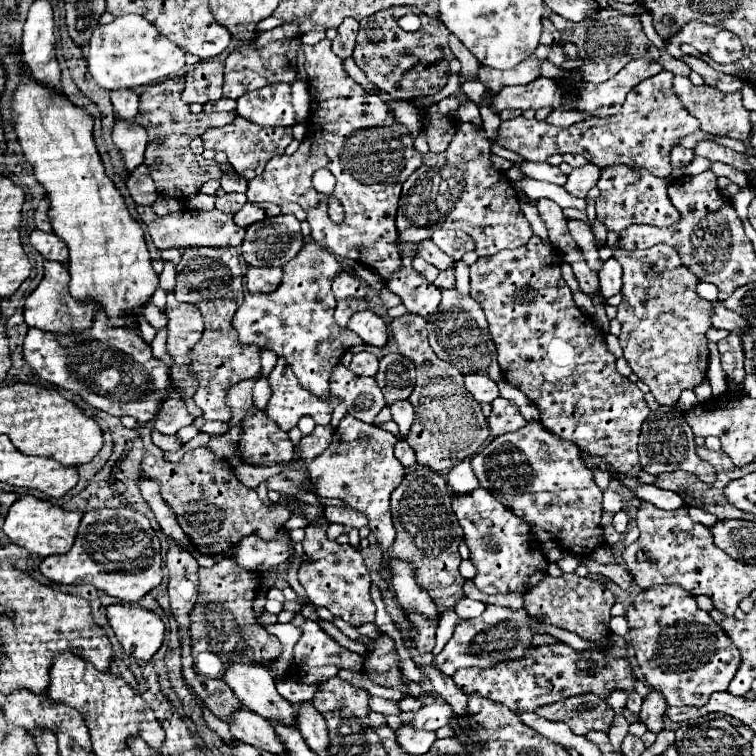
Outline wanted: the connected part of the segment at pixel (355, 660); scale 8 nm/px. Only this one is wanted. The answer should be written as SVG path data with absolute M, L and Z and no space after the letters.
M296 613L292 625L302 629L302 637L294 647L294 663L298 667L322 667L322 665L338 665L342 669L362 669L362 657L338 645L332 637L328 637L318 623L304 619Z

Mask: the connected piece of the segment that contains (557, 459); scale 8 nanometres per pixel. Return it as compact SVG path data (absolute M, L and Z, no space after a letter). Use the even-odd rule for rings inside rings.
M530 421L526 427L522 427L516 433L506 433L502 441L498 437L482 449L474 459L472 459L474 473L484 489L490 489L490 493L514 515L524 519L530 525L538 525L550 533L556 535L558 543L580 557L588 557L594 553L596 547L606 547L604 543L604 533L602 533L602 491L596 487L592 471L582 463L580 459L580 449L570 443L570 441L560 441L554 437L540 421Z

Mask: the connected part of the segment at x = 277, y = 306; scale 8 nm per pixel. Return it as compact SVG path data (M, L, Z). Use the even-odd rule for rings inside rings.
M306 243L302 253L284 265L284 277L274 293L246 293L244 303L234 315L234 329L240 341L254 343L260 349L272 349L274 353L288 359L298 381L310 393L328 399L330 373L340 363L342 355L352 347L360 345L362 339L346 327L334 323L336 299L330 283L342 269L338 259L316 243Z

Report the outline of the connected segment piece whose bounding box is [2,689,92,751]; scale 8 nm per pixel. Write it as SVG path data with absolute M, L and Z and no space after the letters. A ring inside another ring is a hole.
M14 689L14 693L6 695L6 701L2 705L2 715L8 721L8 727L46 727L52 731L64 731L72 739L76 739L76 743L82 745L86 751L92 749L84 717L76 709L64 703L50 701L48 695L36 695L36 693L30 693L28 689Z

